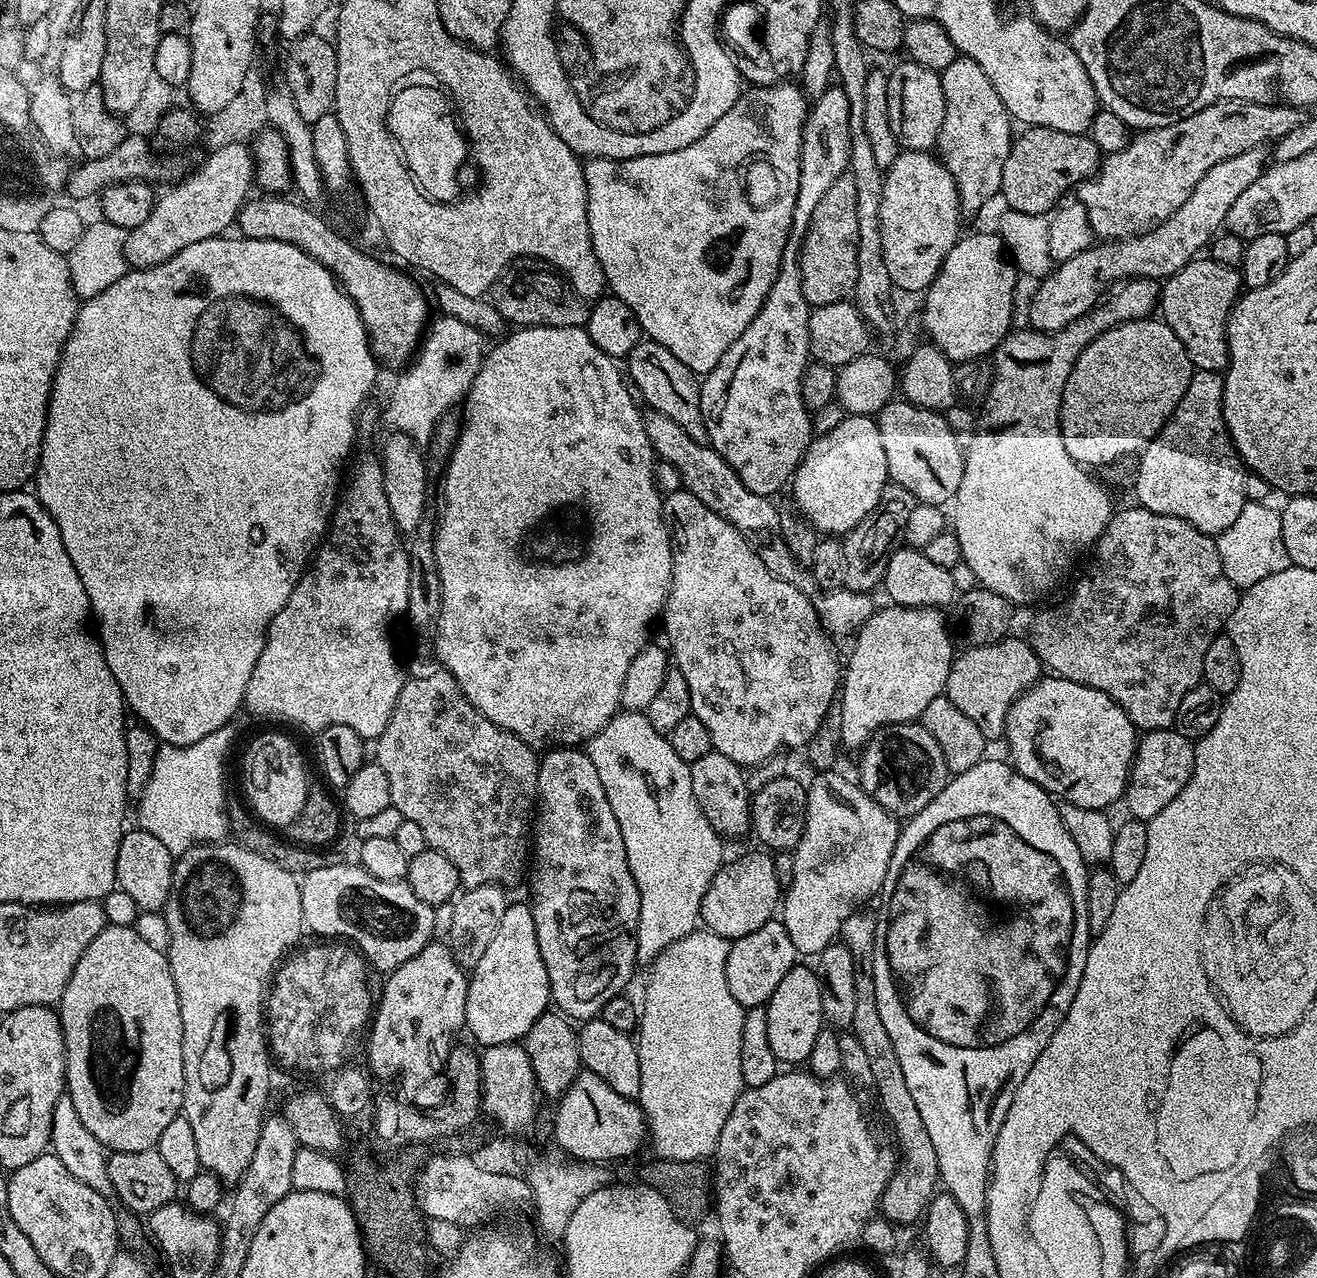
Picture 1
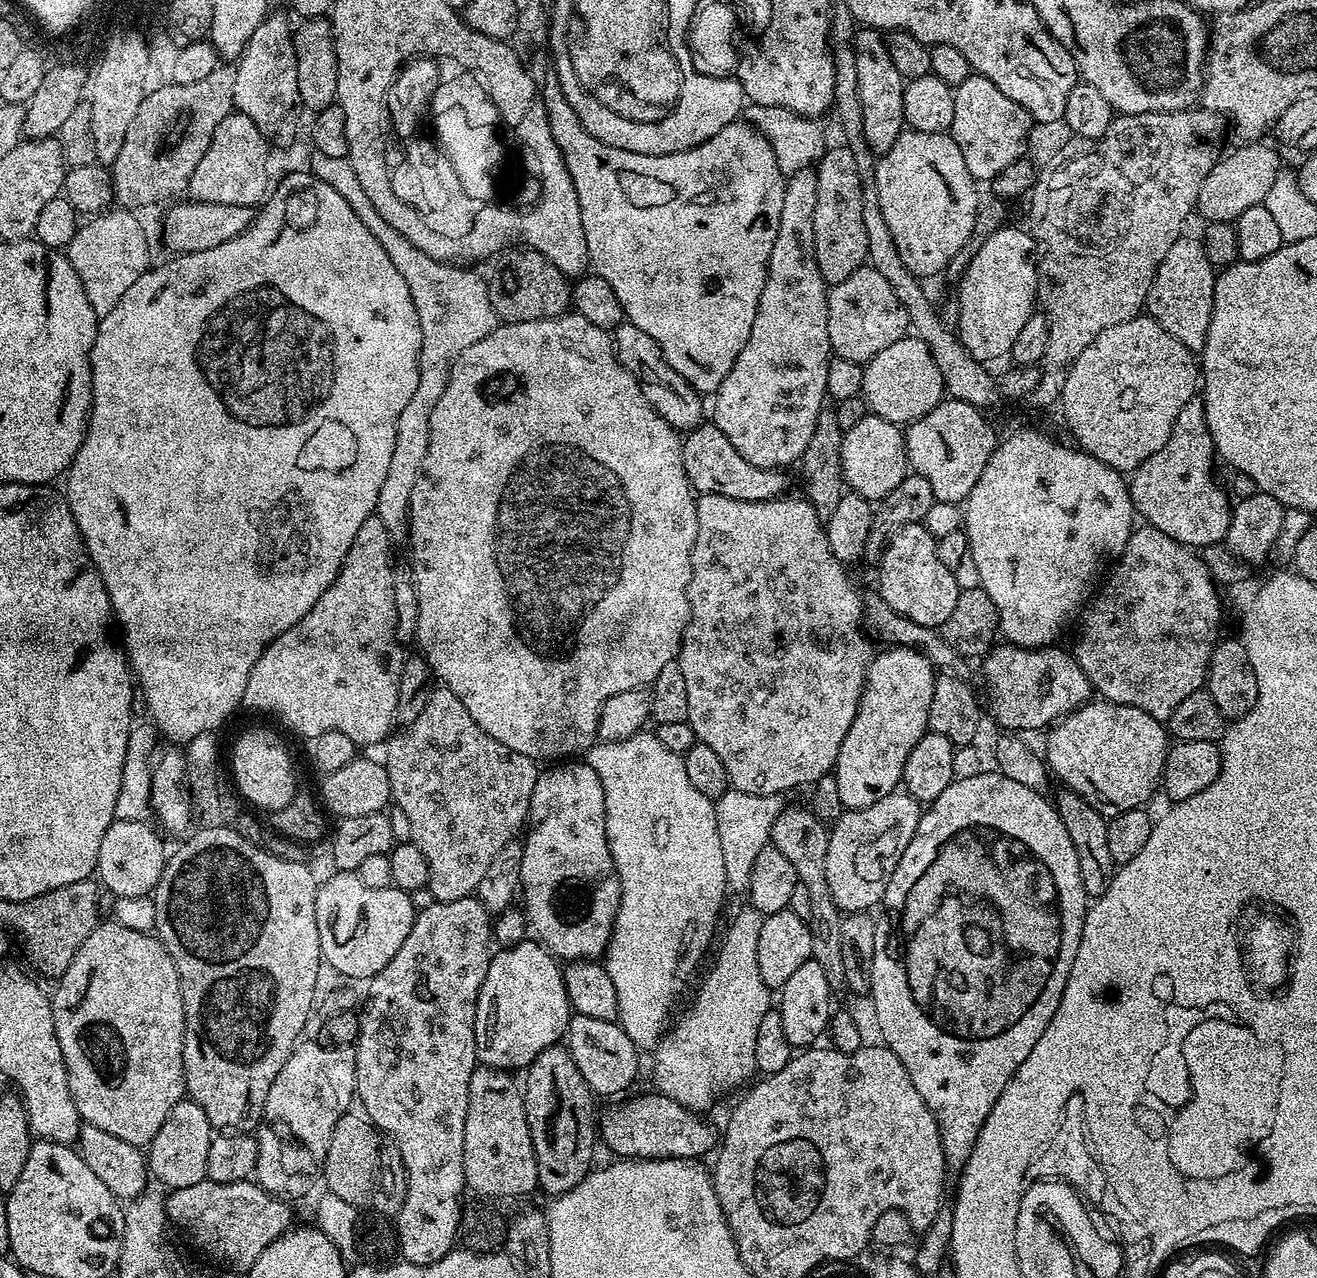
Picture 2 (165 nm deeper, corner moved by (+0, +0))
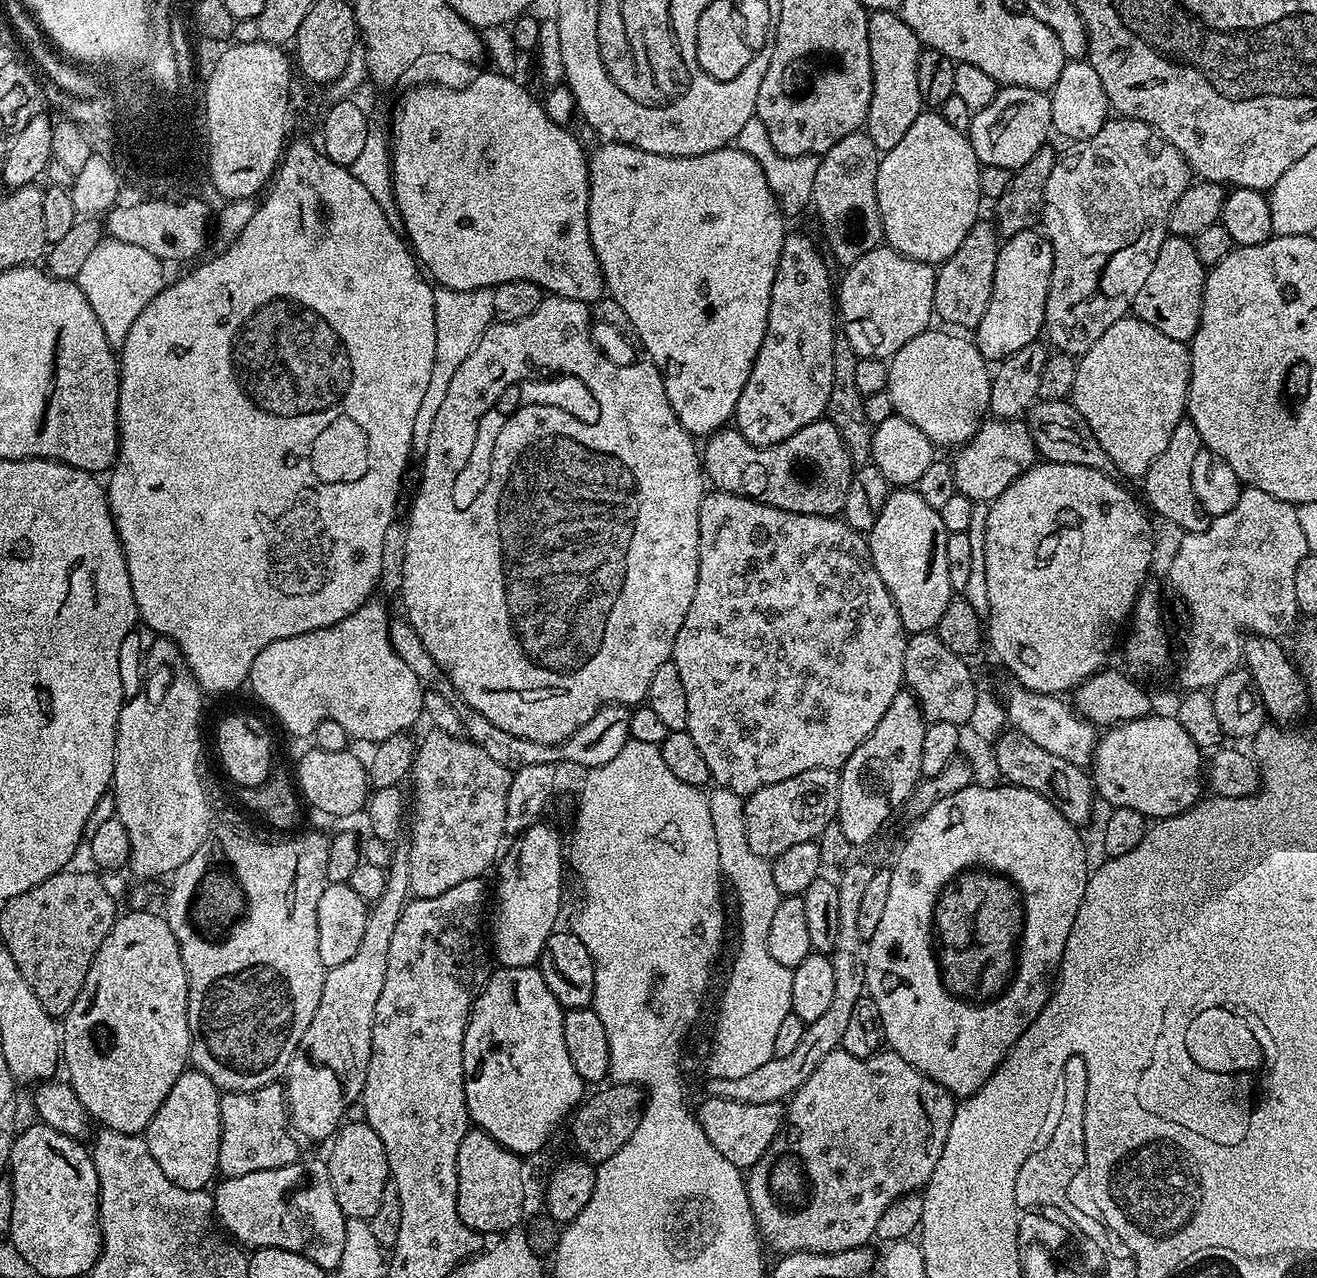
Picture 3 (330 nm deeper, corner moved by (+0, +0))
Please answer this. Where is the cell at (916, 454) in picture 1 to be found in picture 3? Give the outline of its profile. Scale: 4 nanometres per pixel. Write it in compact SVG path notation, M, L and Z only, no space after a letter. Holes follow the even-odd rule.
M985 419L984 423L967 444L959 449L956 460L951 461L954 470L954 482L959 495L970 498L973 502L991 502L996 500L1006 486L1010 486L1033 464L1037 463L1036 443L1023 419L1001 420Z

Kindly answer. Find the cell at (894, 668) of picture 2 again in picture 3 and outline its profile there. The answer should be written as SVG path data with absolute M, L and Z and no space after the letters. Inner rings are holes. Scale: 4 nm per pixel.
M902 690L890 702L890 710L882 714L882 722L874 726L874 734L850 754L840 773L840 793L836 820L854 846L868 844L880 832L880 827L892 816L895 808L903 809L908 796L922 780L922 738L926 721L920 702L907 690Z

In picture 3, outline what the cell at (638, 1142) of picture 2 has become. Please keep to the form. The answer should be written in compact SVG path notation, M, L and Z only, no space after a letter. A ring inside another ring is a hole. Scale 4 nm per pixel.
M708 1096L700 1105L695 1105L694 1115L702 1126L706 1138L726 1158L741 1170L753 1168L776 1141L786 1123L786 1108L783 1103L750 1105L749 1102L730 1101L724 1097Z

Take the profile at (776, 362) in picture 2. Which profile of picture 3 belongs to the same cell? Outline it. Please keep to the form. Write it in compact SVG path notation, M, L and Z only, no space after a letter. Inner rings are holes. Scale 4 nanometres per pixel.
M789 231L782 242L782 254L778 258L778 274L774 274L774 290L770 290L770 314L766 322L766 338L762 338L762 346L758 350L758 358L754 358L754 366L750 370L750 378L746 378L746 386L742 390L742 398L738 398L738 406L734 417L734 426L744 435L746 442L750 442L759 448L765 448L790 438L790 434L802 430L802 426L810 426L810 422L821 419L828 411L828 399L830 398L830 390L834 382L832 359L834 358L834 342L838 335L838 304L834 299L834 276L832 280L831 274L828 273L829 261L826 259L825 253L821 252L816 249L816 244L810 237L803 236L800 232Z

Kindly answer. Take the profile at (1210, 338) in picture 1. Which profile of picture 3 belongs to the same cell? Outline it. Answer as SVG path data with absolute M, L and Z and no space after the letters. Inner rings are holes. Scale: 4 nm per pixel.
M1165 236L1154 262L1154 270L1150 270L1146 282L1142 282L1142 290L1138 290L1132 299L1131 315L1142 322L1150 322L1150 326L1154 326L1154 330L1162 330L1166 338L1191 341L1192 335L1200 329L1205 275L1205 266L1198 262L1198 254L1189 237Z

